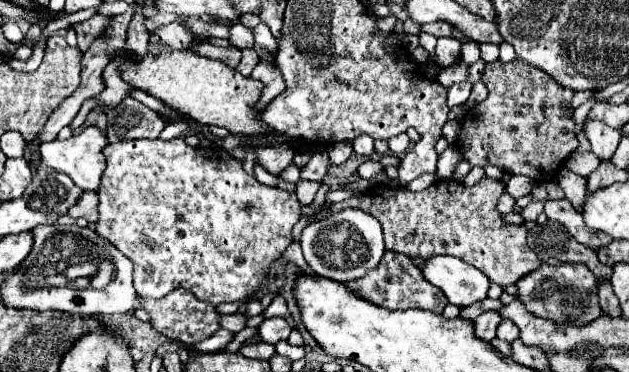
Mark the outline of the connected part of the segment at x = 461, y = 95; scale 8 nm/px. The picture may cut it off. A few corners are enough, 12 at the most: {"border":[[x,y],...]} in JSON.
{"border":[[454,83],[448,89],[448,109],[466,103],[472,83]]}

